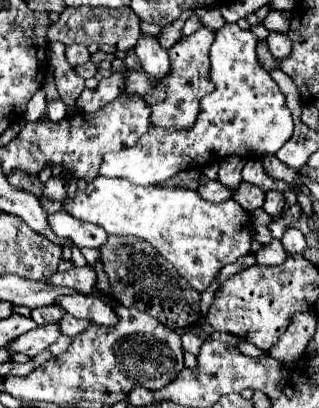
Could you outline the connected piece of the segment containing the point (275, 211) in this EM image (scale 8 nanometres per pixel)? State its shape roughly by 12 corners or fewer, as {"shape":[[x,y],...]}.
{"shape":[[279,190],[265,192],[263,210],[269,216],[283,212],[285,200]]}

